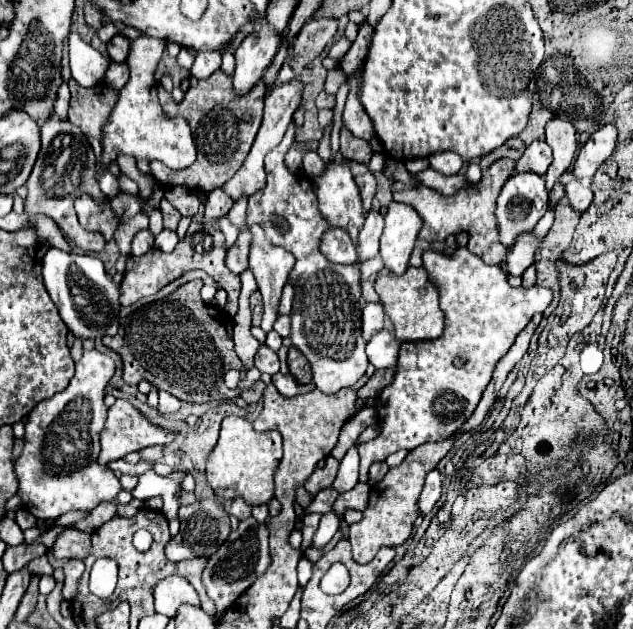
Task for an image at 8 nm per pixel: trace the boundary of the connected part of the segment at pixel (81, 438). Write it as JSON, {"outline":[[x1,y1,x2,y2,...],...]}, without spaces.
{"outline":[[96,349,84,351,82,359,76,363,76,373,70,379,70,385,46,399,40,401,26,419,26,435,24,435,24,449,20,459,16,461,16,477,20,483,18,495,22,497,22,507,30,511,34,517,44,521,54,521,68,511,92,511,102,501,114,501,116,495,122,491,120,479,108,469,94,461,94,453,100,453,100,437,102,425,106,421,106,405,104,405,104,389,114,375,114,361,98,353]]}

